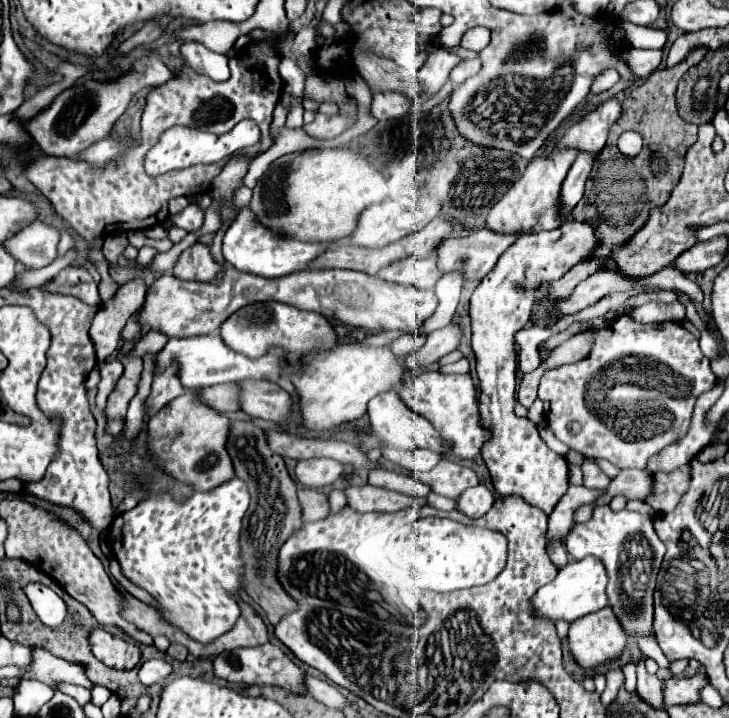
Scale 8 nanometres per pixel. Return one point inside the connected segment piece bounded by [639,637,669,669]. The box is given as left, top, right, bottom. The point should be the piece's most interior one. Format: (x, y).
(649, 646)

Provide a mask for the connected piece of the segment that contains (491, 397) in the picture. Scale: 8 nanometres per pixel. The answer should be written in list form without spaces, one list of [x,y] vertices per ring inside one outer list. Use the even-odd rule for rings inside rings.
[[[567,221],[561,227],[553,231],[541,231],[533,235],[521,235],[497,261],[497,265],[485,275],[485,279],[479,283],[479,287],[471,295],[471,325],[473,325],[473,353],[477,359],[477,377],[479,377],[479,417],[485,431],[489,431],[489,439],[481,447],[481,457],[491,473],[491,481],[495,491],[501,497],[517,495],[523,497],[529,505],[543,509],[547,515],[553,513],[559,499],[567,493],[567,461],[565,457],[551,451],[545,441],[541,441],[537,427],[525,419],[517,417],[513,413],[515,407],[515,371],[517,371],[517,349],[515,349],[515,333],[525,327],[525,323],[531,317],[533,301],[537,289],[545,281],[561,279],[573,265],[581,263],[583,257],[589,257],[589,253],[597,247],[597,237],[593,233],[593,227],[587,223]]]

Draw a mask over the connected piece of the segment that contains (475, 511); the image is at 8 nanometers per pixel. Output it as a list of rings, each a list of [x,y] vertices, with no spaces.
[[[477,485],[461,493],[461,497],[457,497],[455,509],[471,519],[479,519],[489,507],[493,507],[493,501],[495,501],[493,493],[485,485]]]

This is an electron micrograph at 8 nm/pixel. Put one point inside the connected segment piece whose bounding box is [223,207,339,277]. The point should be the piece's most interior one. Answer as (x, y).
(250, 248)

